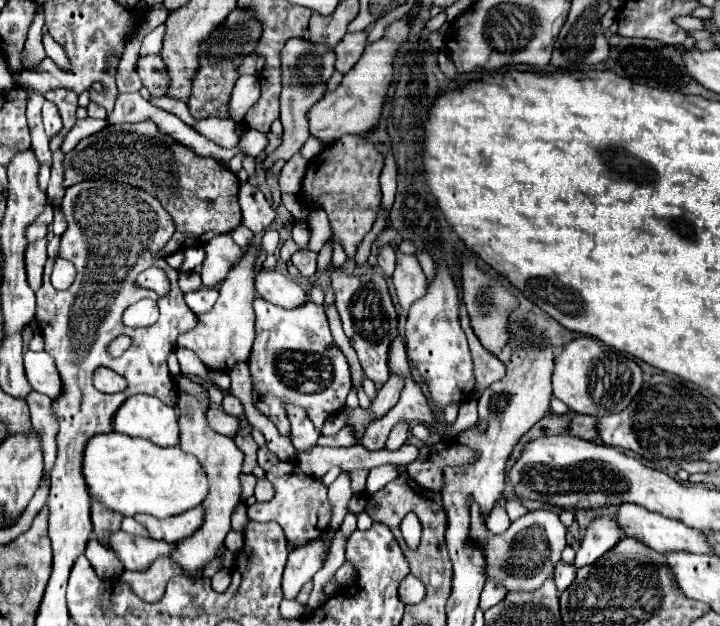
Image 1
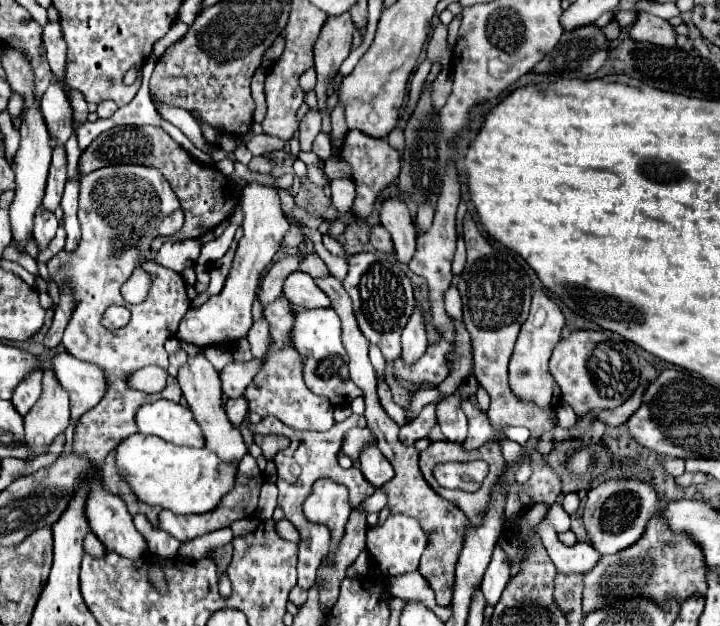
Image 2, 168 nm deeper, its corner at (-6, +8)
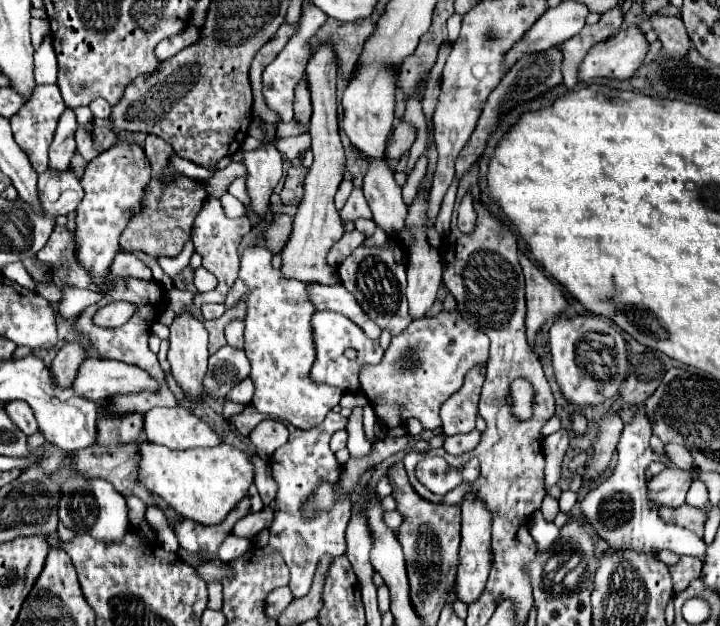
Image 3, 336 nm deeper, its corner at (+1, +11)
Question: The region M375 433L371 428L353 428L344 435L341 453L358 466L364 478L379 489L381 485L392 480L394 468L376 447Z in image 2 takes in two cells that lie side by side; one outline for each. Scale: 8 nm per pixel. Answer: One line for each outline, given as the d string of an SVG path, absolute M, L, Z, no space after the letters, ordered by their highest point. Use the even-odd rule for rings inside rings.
M353 428L344 435L343 448L340 452L346 455L354 466L358 466L362 451L376 445L375 433L372 433L371 428Z
M376 446L367 447L365 451L362 451L358 467L364 474L364 478L367 478L368 482L374 485L376 489L392 480L394 476L392 464L389 464L384 454Z

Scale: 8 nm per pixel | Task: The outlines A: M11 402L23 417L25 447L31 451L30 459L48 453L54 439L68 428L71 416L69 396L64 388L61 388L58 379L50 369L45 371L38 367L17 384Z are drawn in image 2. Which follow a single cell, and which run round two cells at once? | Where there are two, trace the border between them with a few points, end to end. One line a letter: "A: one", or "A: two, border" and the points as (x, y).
A: two, border (44, 370), (40, 395), (22, 416)

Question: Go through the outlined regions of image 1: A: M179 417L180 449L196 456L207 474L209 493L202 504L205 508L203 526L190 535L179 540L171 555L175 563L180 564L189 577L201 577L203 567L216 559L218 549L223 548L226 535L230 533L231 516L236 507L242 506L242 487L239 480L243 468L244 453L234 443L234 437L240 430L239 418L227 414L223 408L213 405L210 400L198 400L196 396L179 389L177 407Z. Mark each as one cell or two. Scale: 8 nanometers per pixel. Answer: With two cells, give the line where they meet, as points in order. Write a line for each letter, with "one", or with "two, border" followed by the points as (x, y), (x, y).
A: two, border (212, 404), (206, 411), (206, 422), (216, 431), (232, 439)

